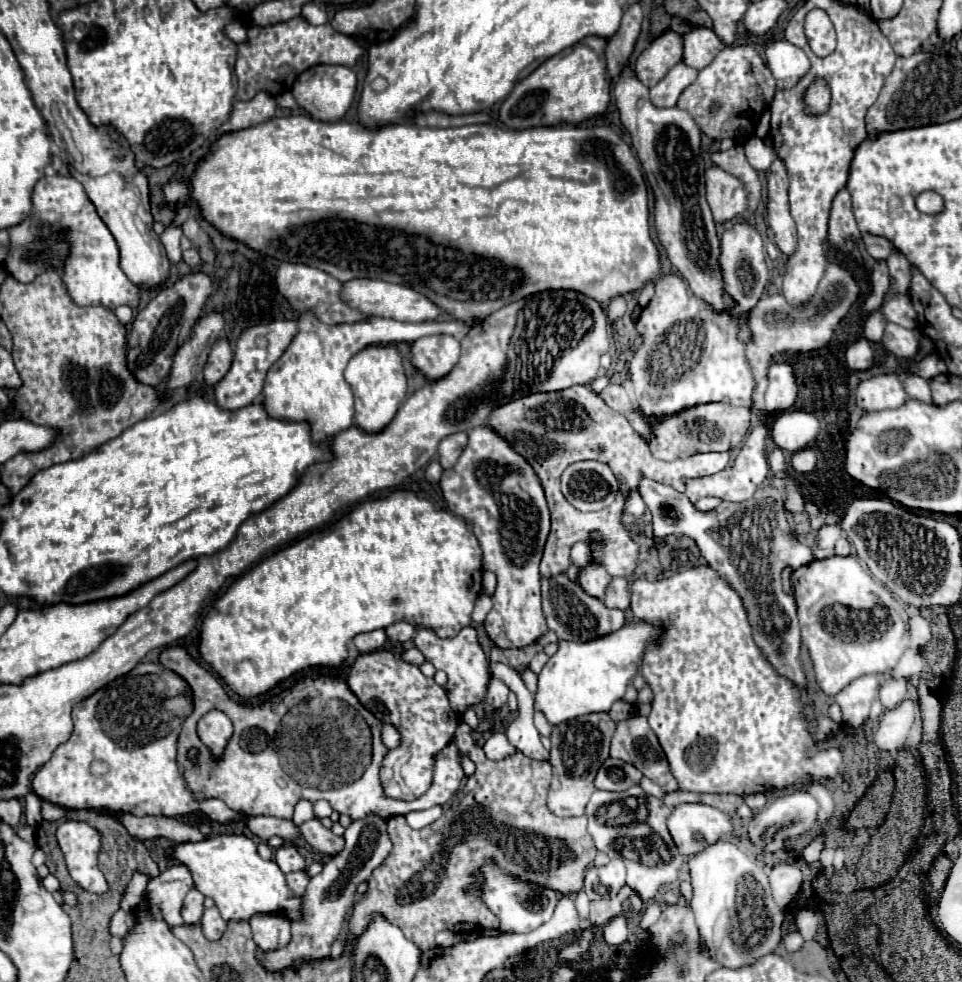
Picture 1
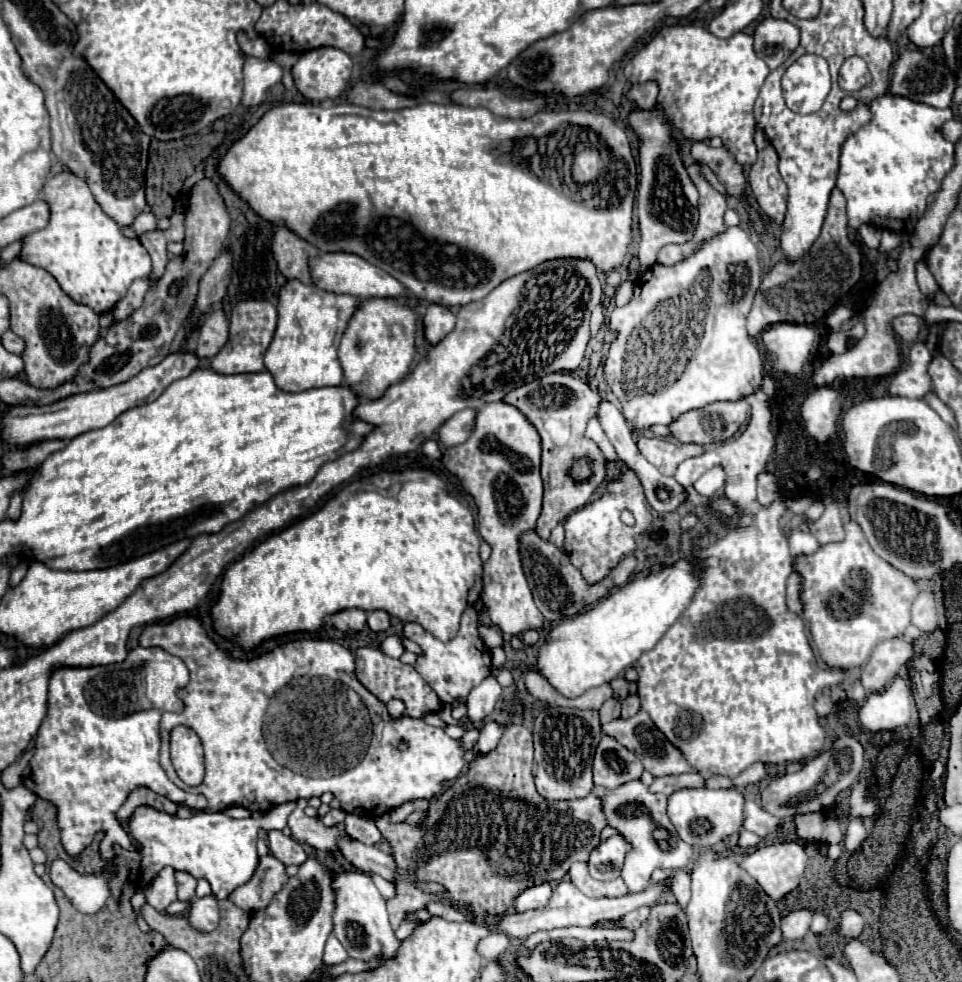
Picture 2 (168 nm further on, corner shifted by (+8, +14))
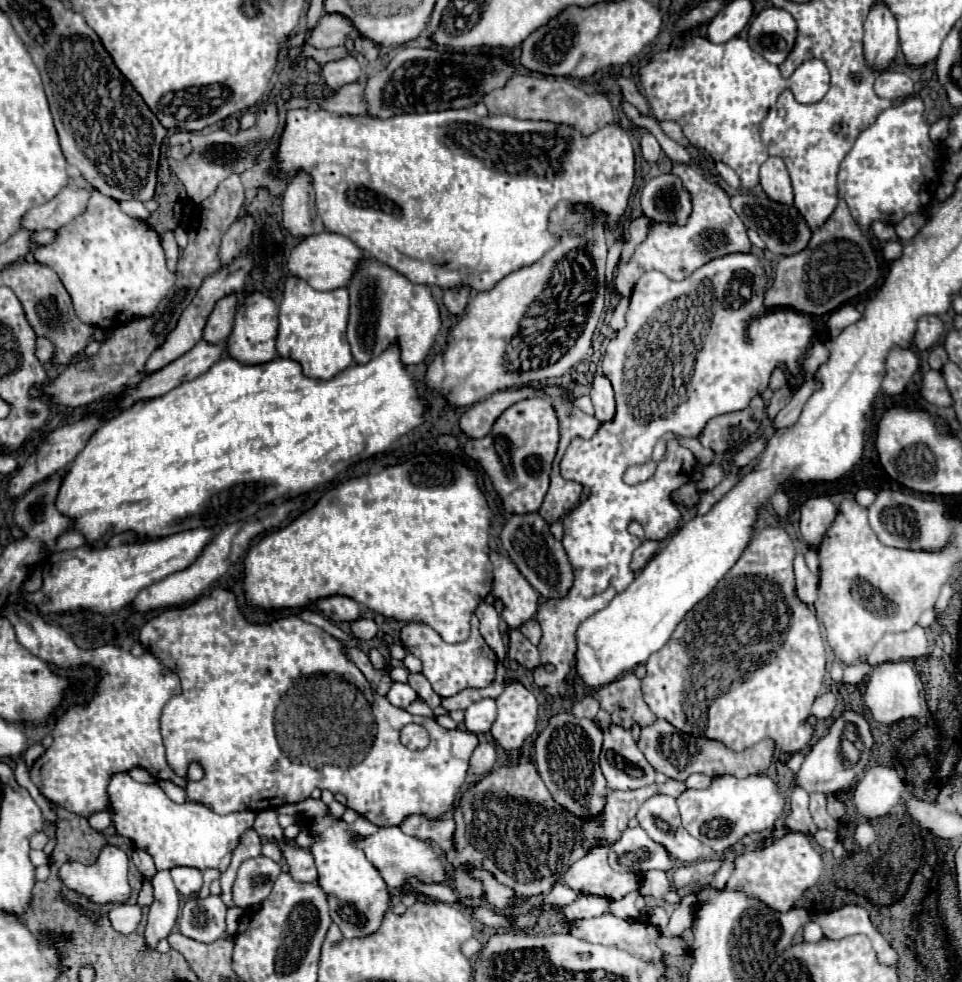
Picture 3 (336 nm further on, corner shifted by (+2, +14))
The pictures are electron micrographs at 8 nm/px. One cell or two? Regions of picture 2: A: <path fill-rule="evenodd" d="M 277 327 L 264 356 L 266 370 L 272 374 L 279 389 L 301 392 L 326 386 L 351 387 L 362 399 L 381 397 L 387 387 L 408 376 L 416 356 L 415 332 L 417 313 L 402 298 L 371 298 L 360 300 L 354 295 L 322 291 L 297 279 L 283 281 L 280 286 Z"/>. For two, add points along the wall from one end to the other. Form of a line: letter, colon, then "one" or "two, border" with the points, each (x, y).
A: two, border (360, 300), (348, 319), (337, 348), (337, 357), (342, 369), (344, 384)

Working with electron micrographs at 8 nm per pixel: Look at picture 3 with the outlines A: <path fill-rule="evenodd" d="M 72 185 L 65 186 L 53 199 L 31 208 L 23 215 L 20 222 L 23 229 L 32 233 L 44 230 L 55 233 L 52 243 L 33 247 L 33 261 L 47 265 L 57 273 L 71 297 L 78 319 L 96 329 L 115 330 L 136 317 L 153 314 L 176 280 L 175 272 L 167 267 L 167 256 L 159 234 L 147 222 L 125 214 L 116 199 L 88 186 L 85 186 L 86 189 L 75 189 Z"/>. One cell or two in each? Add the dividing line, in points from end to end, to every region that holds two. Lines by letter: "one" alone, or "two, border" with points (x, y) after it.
A: two, border (91, 189), (85, 208), (72, 220), (53, 231)

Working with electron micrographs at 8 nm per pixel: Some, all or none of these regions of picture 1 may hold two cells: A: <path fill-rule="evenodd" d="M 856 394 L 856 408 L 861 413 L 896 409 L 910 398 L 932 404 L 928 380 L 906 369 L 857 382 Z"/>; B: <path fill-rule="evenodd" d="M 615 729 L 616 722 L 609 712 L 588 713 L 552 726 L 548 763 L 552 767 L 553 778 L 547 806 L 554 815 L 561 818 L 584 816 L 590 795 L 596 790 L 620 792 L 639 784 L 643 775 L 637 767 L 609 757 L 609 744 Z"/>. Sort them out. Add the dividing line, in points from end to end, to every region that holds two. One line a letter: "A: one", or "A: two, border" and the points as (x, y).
A: two, border (910, 374), (900, 381), (902, 388), (910, 397)
B: two, border (609, 757), (596, 771), (593, 779), (593, 786), (596, 789)

